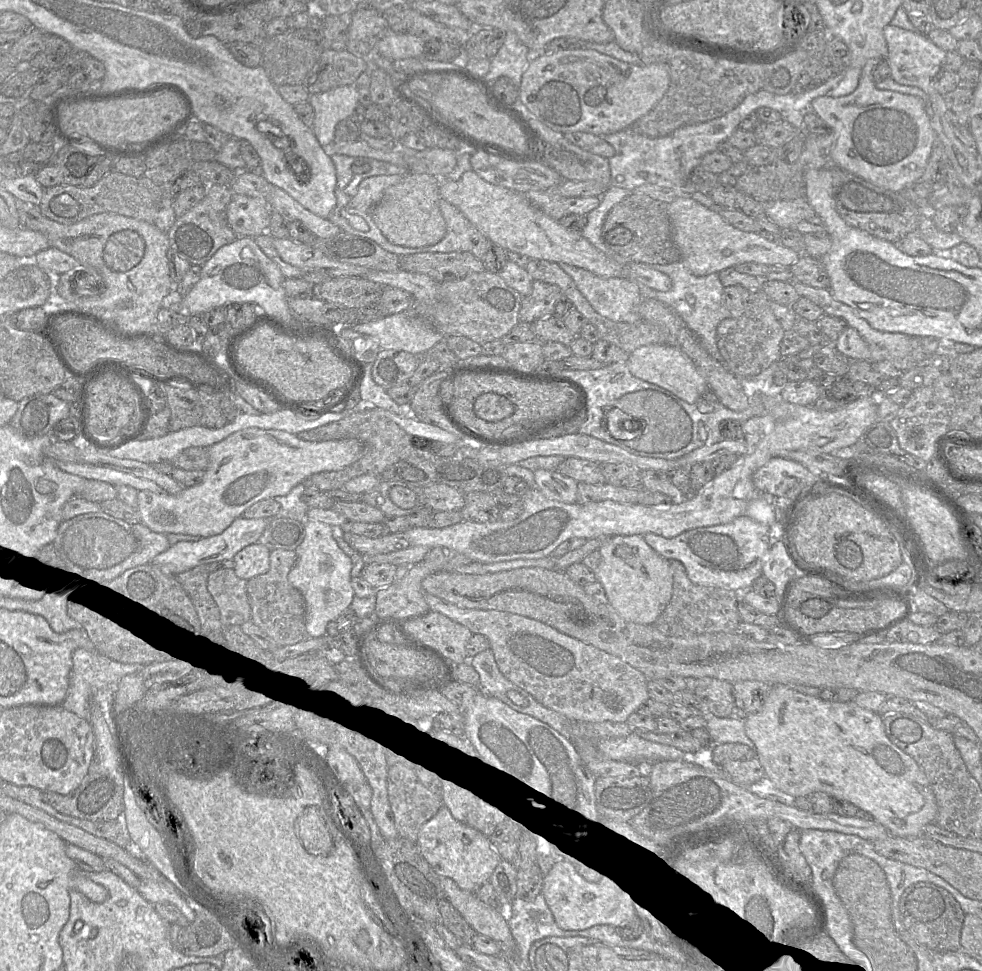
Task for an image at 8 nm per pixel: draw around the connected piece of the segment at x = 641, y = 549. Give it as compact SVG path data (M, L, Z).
M640 535L606 538L598 551L601 563L594 575L605 590L609 606L626 621L652 625L672 596L673 574L670 562L658 555Z

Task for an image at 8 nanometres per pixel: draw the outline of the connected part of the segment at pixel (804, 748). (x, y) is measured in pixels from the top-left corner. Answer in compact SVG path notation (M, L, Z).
M779 683L772 684L762 707L745 716L744 723L765 776L781 791L794 797L824 792L835 800L848 801L872 814L874 821L897 837L922 837L924 827L934 823L937 804L929 780L916 761L888 738L879 713L862 708L854 701L823 700Z

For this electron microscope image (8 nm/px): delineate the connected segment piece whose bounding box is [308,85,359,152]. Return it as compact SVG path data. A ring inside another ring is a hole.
M354 85L339 86L322 93L310 94L308 102L314 110L311 128L320 145L328 148L330 152L330 147L335 141L334 132L337 124L351 116L359 103L358 91Z

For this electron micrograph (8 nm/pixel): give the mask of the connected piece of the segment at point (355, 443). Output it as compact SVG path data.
M241 429L208 448L209 463L199 484L175 495L139 491L141 523L162 534L217 535L254 503L285 496L312 474L341 470L361 456L362 443L357 439L308 441L283 430Z

